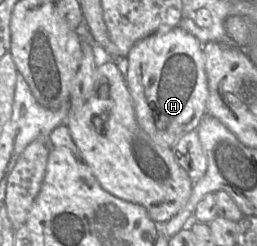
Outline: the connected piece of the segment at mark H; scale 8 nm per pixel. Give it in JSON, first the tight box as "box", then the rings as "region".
{"box":[124,26,209,149],"region":[[[180,26],[138,41],[124,60],[124,75],[136,119],[154,142],[171,149],[186,133],[196,131],[206,114],[209,95],[202,44]]]}

